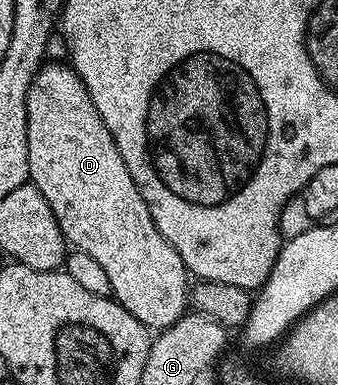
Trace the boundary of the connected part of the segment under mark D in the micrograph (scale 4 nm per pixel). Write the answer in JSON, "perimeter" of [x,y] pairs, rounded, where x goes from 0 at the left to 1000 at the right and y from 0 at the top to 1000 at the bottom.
{"perimeter":[[[148,164],[118,174],[115,187],[98,200],[98,221],[86,221],[80,244],[80,384],[86,387],[89,473],[101,475],[104,488],[121,501],[121,512],[133,512],[133,522],[145,522],[145,543],[157,543],[157,564],[175,579],[180,605],[201,634],[219,649],[263,657],[263,668],[275,668],[275,678],[287,678],[287,688],[299,688],[299,699],[311,699],[311,709],[322,709],[328,766],[340,784],[358,790],[382,813],[393,813],[393,823],[405,823],[405,834],[417,834],[450,862],[467,865],[479,855],[515,844],[556,805],[559,732],[553,735],[553,725],[559,727],[559,706],[536,678],[524,647],[512,647],[512,636],[500,636],[500,626],[488,626],[488,616],[476,616],[382,439],[370,439],[370,418],[358,408],[322,335],[311,335],[311,314],[299,314],[299,294],[287,294],[287,273],[275,273],[275,252],[263,252],[263,231],[251,231],[251,210],[240,210],[240,200],[219,174],[207,169],[183,174],[175,164]]]}

